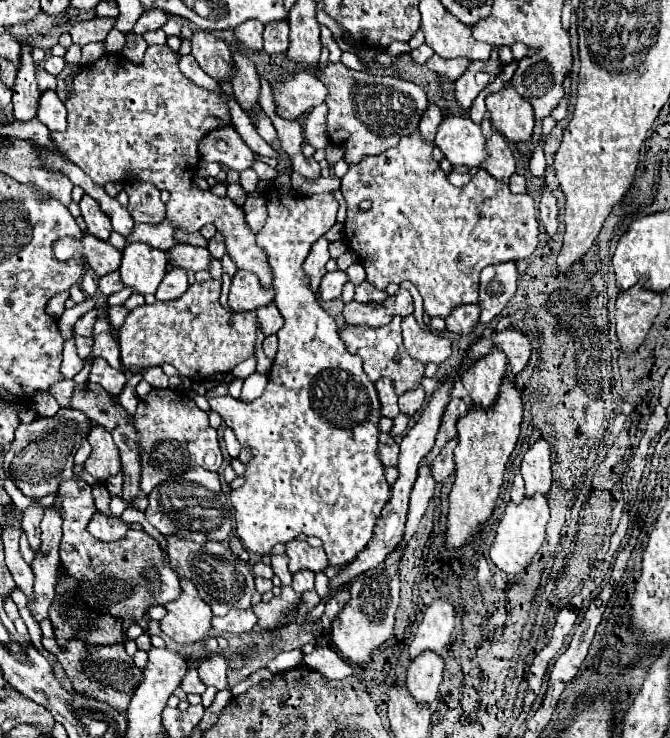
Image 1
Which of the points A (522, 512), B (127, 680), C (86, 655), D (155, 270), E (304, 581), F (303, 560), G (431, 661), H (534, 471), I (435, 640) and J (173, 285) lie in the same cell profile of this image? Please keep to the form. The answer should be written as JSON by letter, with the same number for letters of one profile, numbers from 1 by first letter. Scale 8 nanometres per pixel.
{"A":1,"B":2,"C":2,"D":3,"E":4,"F":5,"G":6,"H":7,"I":8,"J":9}

